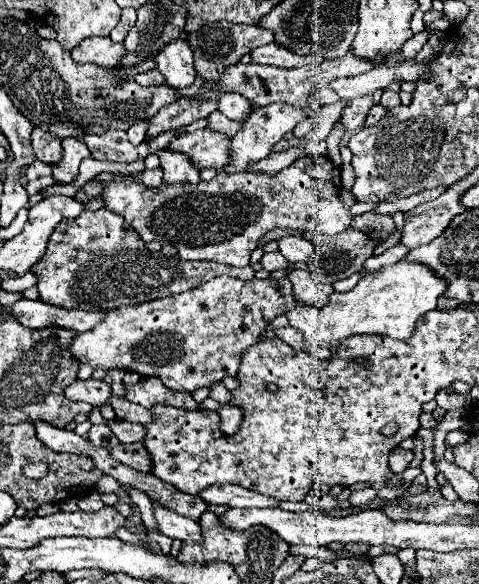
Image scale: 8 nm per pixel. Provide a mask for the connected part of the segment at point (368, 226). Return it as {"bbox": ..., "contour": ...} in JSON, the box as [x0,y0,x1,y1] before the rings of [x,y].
{"bbox":[352,212,396,246],"contour":[[[366,212],[366,214],[360,214],[352,220],[352,228],[358,228],[360,232],[364,232],[370,238],[378,238],[376,246],[382,246],[394,234],[396,224],[394,224],[392,216]]]}

